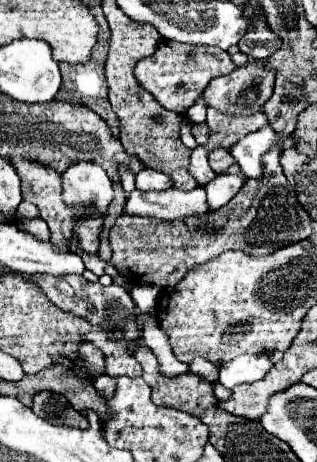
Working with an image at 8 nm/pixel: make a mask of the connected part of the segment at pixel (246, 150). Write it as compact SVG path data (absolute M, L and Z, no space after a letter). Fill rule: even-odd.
M263 127L259 131L253 131L239 139L235 147L231 147L231 155L237 159L241 171L247 177L259 179L263 175L263 165L261 157L271 149L271 147L283 147L287 149L296 144L293 137L279 138L278 134L271 127Z

